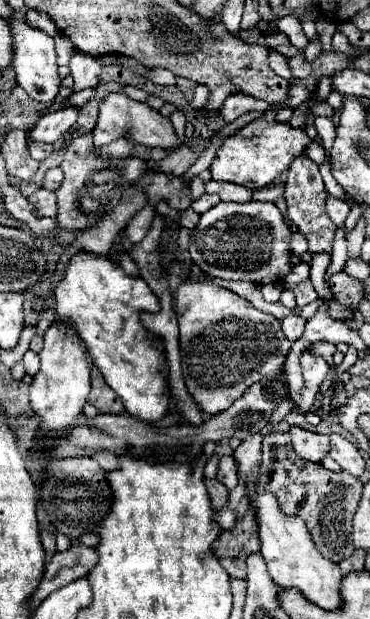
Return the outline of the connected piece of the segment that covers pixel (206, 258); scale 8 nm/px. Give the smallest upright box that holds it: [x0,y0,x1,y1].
[190,203,292,285]

